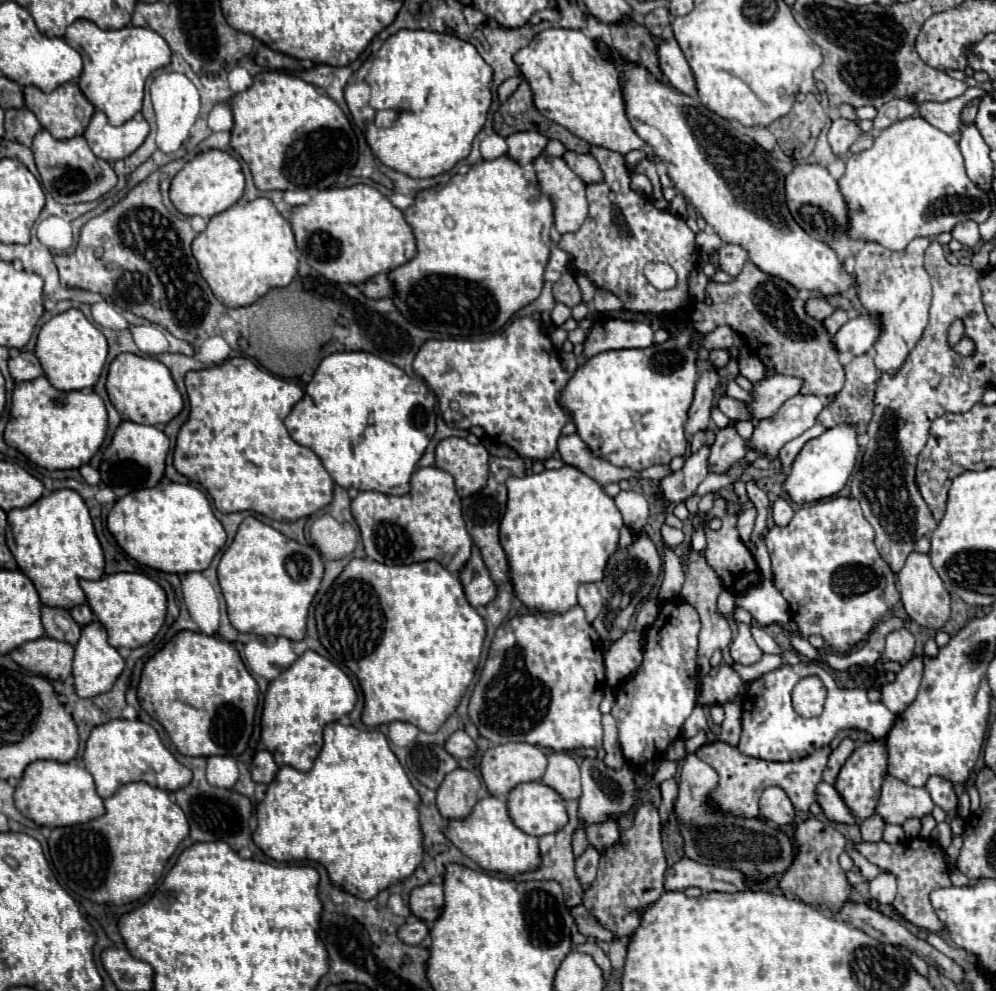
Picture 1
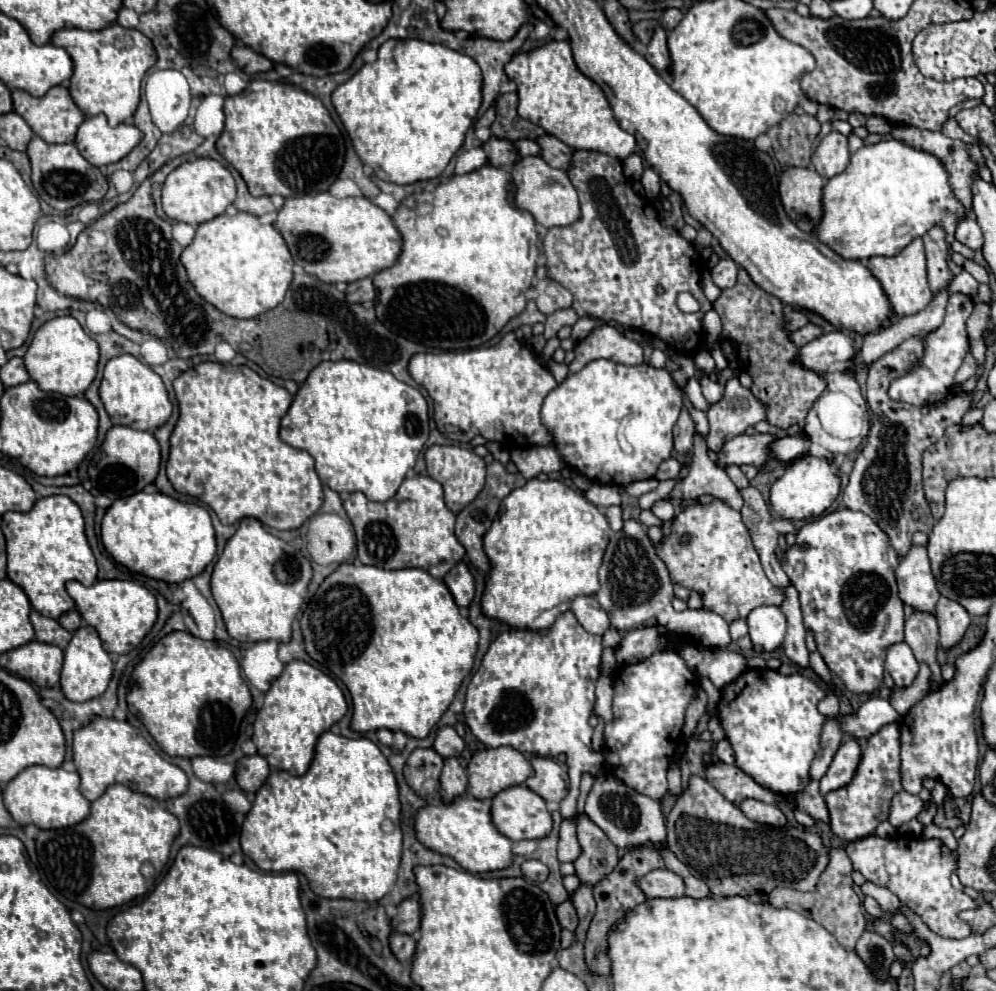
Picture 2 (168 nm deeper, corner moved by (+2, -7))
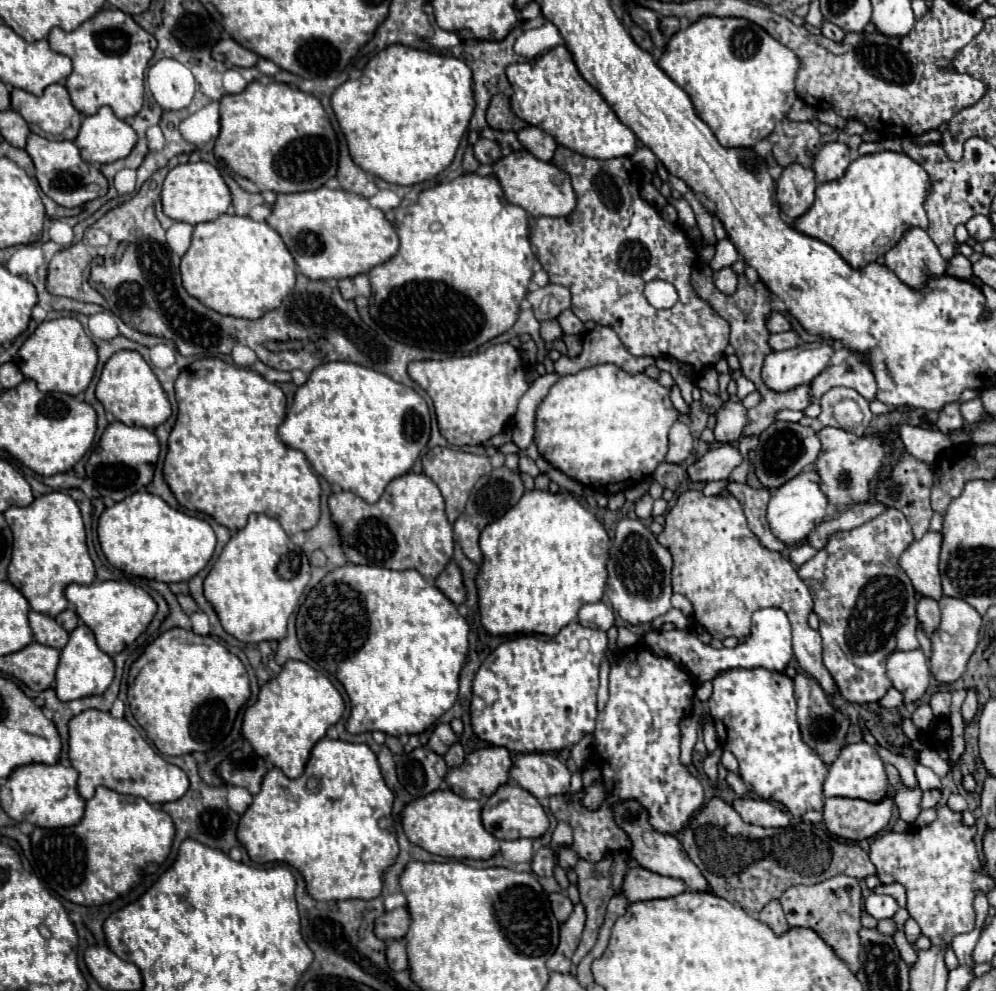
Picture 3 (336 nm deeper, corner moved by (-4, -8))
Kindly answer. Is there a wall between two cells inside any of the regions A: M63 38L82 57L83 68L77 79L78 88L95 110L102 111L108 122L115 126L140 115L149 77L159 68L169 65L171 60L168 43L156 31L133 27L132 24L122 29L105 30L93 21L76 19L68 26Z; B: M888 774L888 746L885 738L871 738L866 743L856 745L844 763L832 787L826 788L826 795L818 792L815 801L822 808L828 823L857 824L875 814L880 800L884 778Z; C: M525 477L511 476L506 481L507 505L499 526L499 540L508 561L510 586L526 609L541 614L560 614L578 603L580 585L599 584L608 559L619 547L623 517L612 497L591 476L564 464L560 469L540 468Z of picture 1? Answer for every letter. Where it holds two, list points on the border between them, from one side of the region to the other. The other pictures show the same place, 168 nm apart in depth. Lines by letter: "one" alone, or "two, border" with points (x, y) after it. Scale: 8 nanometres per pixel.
A: one
B: two, border (832, 787), (845, 804), (858, 821)
C: one

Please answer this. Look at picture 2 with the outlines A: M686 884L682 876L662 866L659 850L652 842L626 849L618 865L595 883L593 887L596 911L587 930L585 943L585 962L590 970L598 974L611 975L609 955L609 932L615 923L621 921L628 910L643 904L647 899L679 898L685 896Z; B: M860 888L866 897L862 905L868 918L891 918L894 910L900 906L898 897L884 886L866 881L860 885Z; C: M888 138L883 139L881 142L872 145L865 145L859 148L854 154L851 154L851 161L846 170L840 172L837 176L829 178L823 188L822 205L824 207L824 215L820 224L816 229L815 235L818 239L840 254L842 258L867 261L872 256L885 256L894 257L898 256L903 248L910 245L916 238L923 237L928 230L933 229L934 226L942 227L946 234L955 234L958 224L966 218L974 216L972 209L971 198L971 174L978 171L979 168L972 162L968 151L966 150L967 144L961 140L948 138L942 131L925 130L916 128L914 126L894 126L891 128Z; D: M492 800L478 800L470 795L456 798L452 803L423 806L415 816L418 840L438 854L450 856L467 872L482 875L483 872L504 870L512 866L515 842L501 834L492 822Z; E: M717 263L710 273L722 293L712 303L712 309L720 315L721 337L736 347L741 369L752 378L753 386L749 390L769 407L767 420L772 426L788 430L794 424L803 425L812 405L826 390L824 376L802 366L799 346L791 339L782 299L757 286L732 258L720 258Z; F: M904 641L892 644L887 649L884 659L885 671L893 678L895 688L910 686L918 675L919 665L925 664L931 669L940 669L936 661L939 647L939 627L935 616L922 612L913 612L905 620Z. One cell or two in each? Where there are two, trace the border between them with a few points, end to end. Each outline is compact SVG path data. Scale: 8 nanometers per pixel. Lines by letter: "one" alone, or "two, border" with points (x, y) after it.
A: two, border (662, 866), (651, 869), (637, 883), (646, 899)
B: two, border (865, 896), (870, 896), (880, 906), (884, 917)
C: two, border (889, 136), (898, 137), (939, 158), (949, 173), (953, 192), (965, 210), (971, 212)
D: one
E: two, border (739, 267), (736, 282), (732, 286), (722, 289)
F: two, border (905, 640), (905, 643), (920, 663)

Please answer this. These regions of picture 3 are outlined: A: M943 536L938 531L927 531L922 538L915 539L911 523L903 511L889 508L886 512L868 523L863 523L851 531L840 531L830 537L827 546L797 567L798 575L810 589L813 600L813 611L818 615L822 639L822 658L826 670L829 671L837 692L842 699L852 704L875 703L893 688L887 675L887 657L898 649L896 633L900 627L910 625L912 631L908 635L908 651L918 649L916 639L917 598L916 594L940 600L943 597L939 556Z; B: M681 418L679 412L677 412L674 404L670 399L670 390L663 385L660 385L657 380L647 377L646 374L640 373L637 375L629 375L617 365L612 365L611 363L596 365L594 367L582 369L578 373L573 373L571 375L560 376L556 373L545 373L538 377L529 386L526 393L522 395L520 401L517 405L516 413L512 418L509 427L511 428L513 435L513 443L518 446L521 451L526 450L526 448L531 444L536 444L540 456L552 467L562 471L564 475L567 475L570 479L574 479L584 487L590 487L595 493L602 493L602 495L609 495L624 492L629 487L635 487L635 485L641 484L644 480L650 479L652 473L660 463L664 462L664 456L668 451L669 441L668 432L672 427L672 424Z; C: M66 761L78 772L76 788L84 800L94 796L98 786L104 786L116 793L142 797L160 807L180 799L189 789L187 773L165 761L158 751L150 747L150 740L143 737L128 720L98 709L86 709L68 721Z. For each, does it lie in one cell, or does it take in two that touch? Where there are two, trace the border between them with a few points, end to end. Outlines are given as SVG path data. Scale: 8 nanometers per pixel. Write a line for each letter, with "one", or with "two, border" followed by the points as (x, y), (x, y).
A: two, border (915, 539), (901, 553), (898, 563), (917, 592)
B: two, border (560, 376), (549, 387), (535, 408), (533, 440)
C: one

